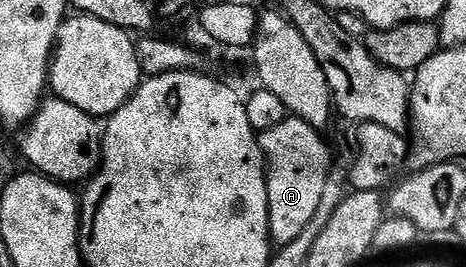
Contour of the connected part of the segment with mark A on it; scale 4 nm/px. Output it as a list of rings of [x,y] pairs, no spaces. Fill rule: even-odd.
[[[288,117],[272,129],[261,132],[262,158],[266,169],[270,237],[281,245],[296,241],[312,221],[316,209],[327,198],[326,182],[330,179],[330,147],[322,140],[323,132],[308,121]]]

